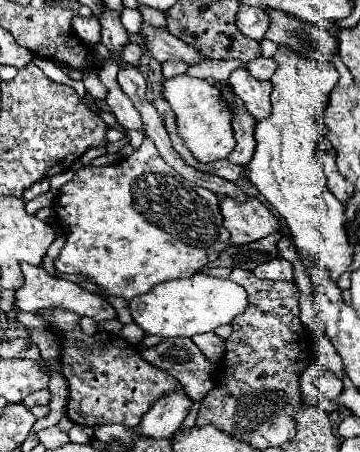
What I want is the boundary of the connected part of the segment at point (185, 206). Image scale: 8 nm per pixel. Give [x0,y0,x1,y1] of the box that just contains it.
[53,60,229,298]

